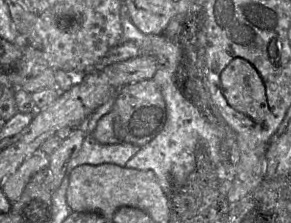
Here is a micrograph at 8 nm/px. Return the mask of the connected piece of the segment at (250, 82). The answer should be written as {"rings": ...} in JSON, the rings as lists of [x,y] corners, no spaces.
{"rings":[[[234,58],[221,72],[223,95],[236,111],[255,122],[263,122],[269,113],[266,91],[256,68],[247,60]]]}

